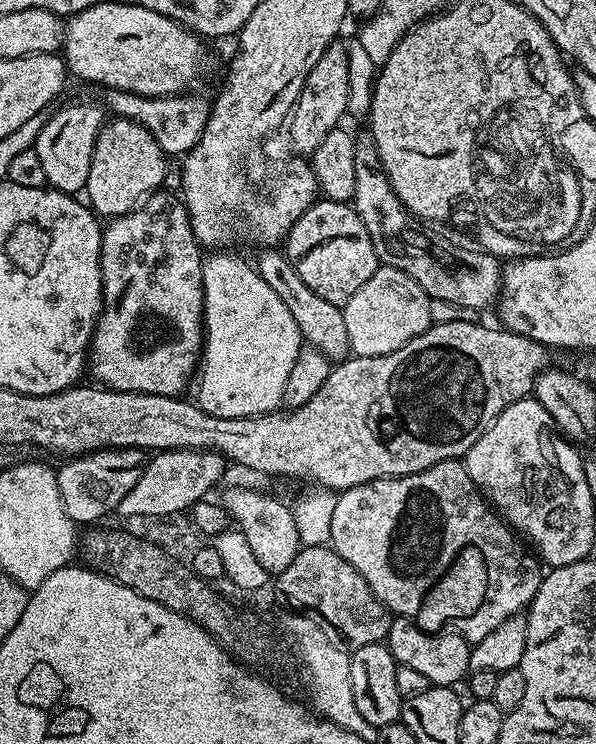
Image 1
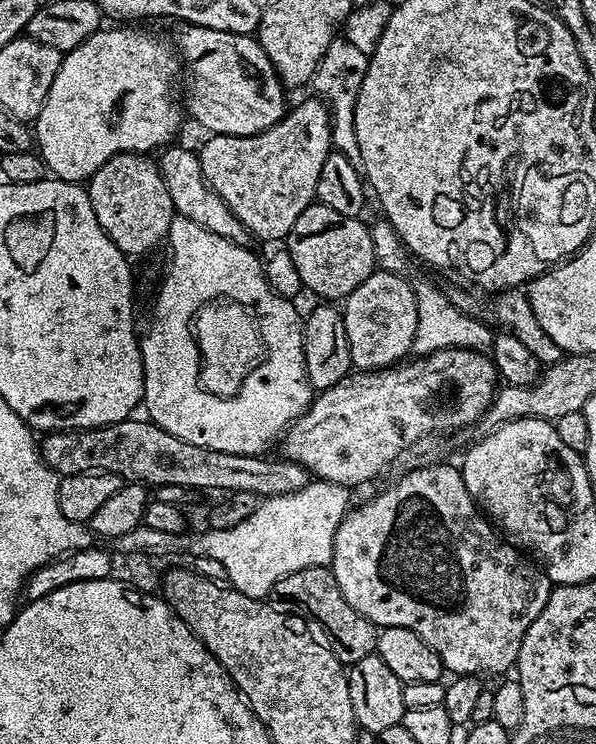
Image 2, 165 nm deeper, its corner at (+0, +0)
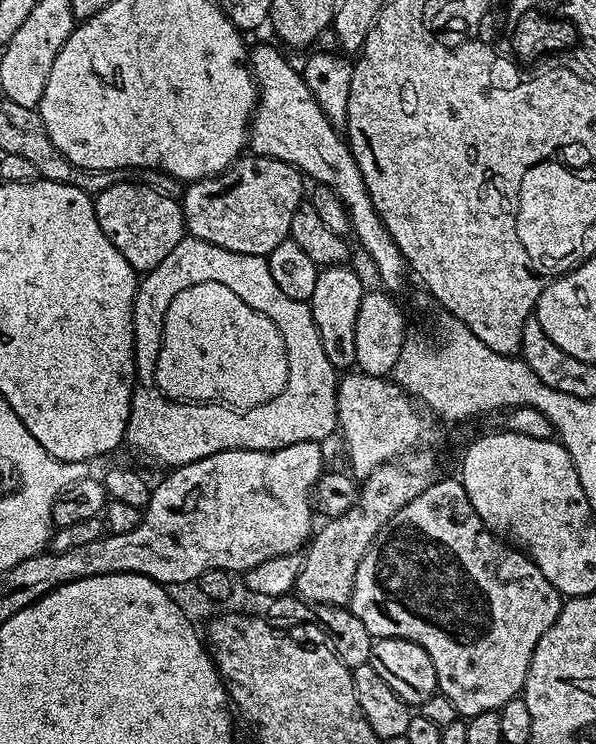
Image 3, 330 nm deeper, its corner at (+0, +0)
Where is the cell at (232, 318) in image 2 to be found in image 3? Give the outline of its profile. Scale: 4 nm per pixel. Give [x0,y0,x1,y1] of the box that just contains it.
[180,282,286,410]

